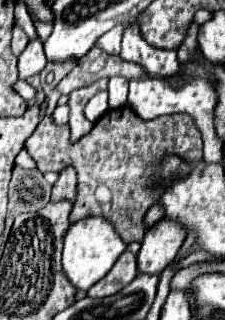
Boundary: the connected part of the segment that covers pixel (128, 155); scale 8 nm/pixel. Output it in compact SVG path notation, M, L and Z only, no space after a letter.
M129 107L105 113L91 133L81 141L69 141L69 127L55 127L45 117L33 135L25 141L27 153L37 161L39 171L61 171L65 165L73 165L77 171L77 198L73 203L69 223L77 223L85 217L105 217L125 243L141 241L145 235L143 215L153 205L145 193L141 193L141 177L145 165L157 161L161 153L181 153L181 157L203 157L203 141L199 129L191 117L163 115L151 121L143 121Z

